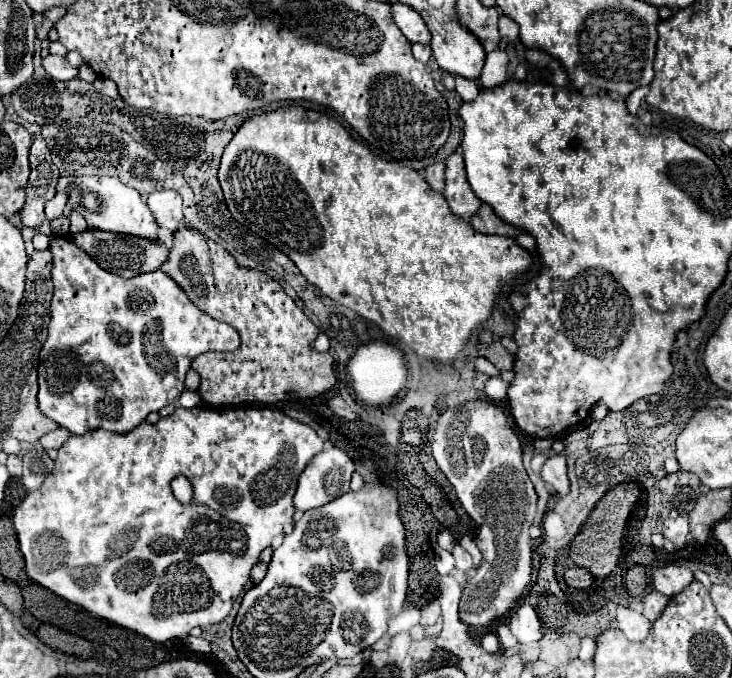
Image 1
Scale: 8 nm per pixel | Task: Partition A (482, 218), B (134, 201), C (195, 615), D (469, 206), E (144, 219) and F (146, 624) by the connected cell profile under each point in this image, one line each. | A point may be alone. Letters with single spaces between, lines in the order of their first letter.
A
B E
C F
D

